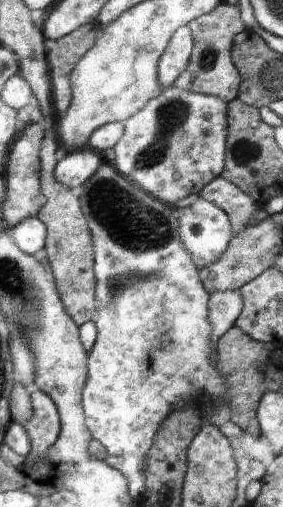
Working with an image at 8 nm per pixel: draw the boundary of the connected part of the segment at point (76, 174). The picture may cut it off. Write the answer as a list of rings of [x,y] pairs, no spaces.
[[[89,146],[78,151],[68,152],[58,164],[55,178],[71,190],[81,186],[104,163],[101,153],[89,149]]]

